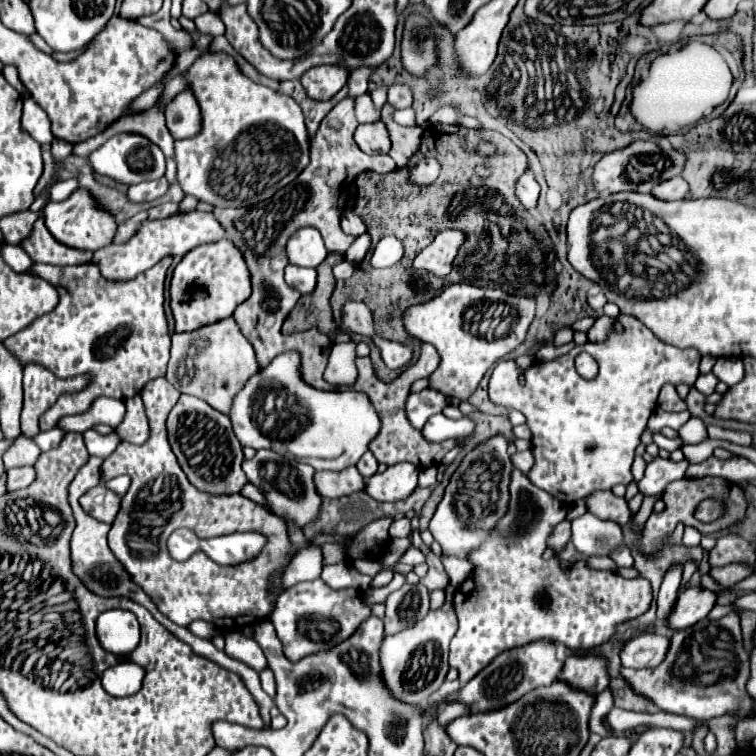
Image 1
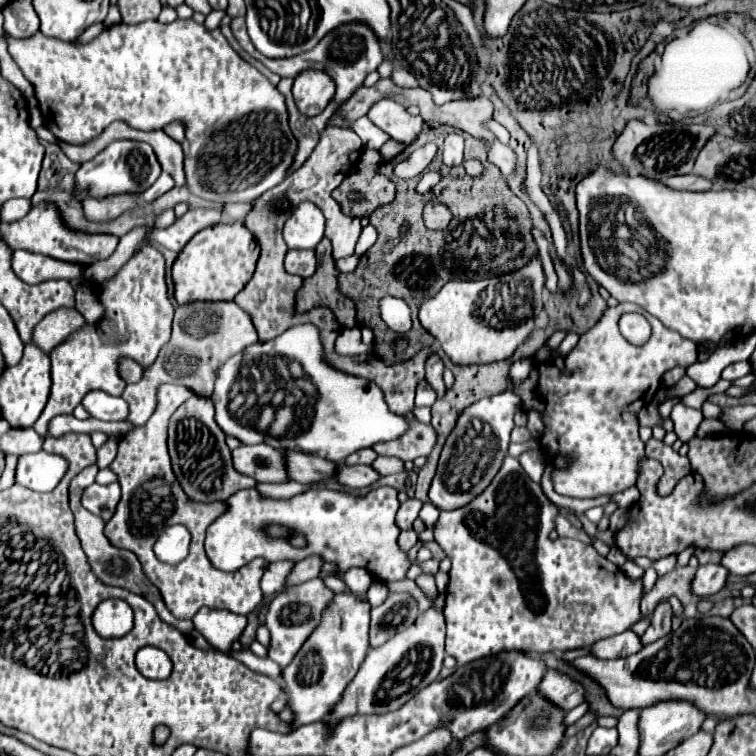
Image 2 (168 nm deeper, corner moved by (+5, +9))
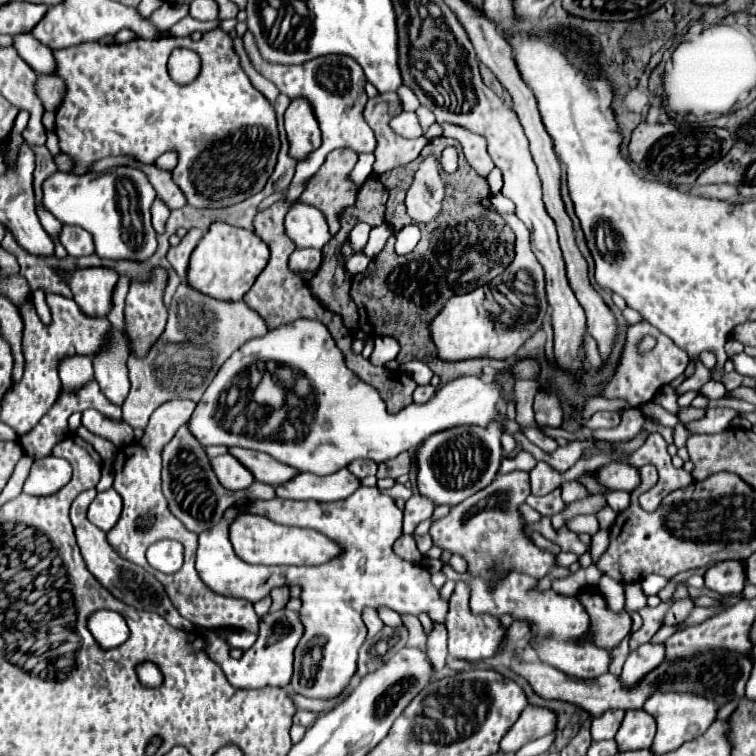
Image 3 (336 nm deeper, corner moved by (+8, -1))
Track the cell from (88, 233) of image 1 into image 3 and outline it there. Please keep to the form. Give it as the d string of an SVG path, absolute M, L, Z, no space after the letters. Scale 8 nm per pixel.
M87 268L73 274L63 274L73 290L73 300L83 314L93 318L105 318L113 308L113 290L117 286L117 274L105 268Z

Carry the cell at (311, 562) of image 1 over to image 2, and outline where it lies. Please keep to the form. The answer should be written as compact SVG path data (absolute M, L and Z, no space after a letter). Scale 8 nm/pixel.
M278 560L276 564L268 564L266 572L262 576L262 584L260 584L264 596L280 592L286 586L286 580L288 580L290 572L294 570L294 566L296 566L296 562L292 562L292 560Z

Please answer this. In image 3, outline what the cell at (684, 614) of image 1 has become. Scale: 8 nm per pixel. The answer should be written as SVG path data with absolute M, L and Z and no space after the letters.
M717 562L705 572L705 586L719 594L737 594L745 586L745 562Z

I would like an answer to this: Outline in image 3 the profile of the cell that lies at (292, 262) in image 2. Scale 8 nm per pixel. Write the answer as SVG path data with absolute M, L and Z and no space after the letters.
M295 250L289 260L289 268L293 272L315 272L321 266L321 250Z

